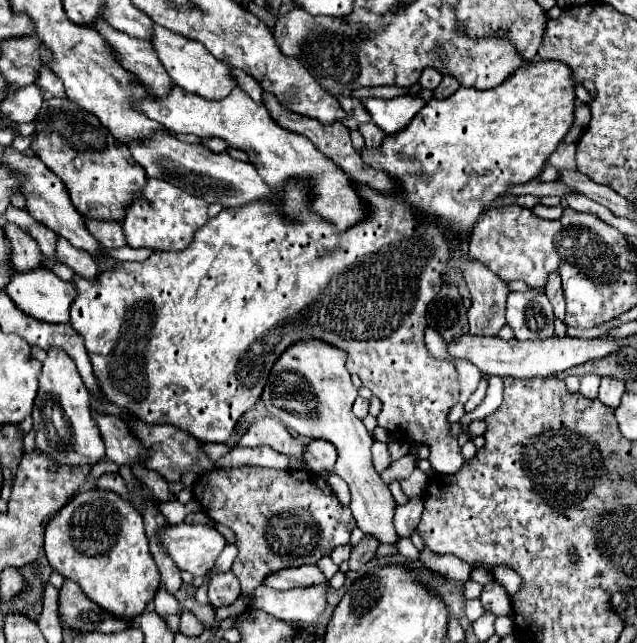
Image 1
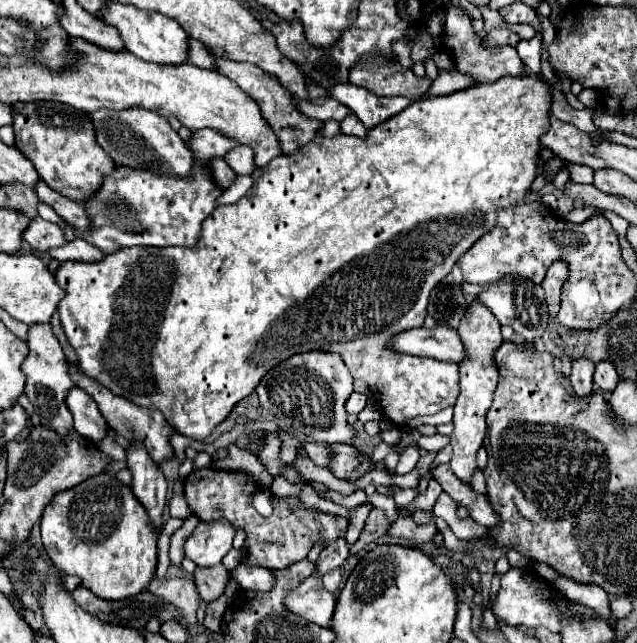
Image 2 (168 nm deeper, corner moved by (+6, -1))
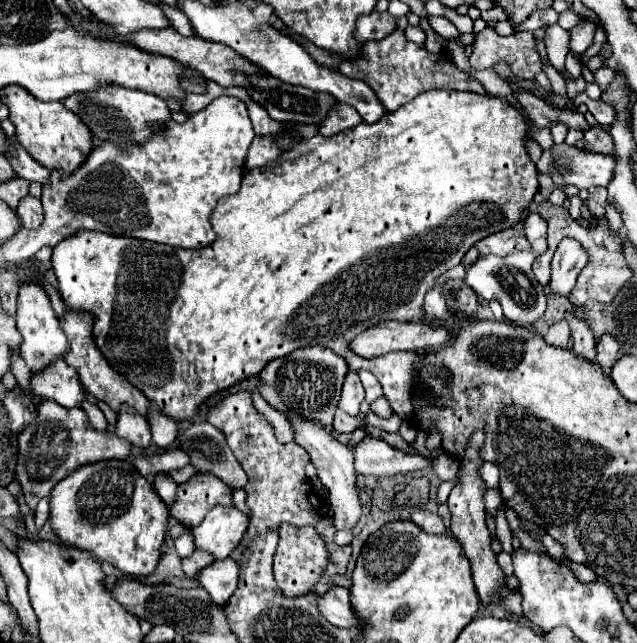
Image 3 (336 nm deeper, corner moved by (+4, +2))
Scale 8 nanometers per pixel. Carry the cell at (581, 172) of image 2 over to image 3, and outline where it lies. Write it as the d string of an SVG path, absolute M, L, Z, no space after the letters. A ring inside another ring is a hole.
M591 188L587 198L587 210L597 222L605 218L605 206L607 206L607 188Z

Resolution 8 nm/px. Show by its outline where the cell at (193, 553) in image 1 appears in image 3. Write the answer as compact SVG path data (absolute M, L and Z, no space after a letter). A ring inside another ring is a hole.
M215 506L209 510L205 520L197 528L193 528L195 544L197 548L211 552L215 558L227 558L241 542L247 526L249 516L235 506Z

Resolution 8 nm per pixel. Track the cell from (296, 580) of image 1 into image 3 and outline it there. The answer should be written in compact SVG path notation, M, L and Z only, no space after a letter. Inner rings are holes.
M223 558L223 560L215 560L207 568L203 568L195 576L195 580L211 594L211 598L217 604L223 606L237 588L237 576L239 576L237 564L233 564L231 558Z

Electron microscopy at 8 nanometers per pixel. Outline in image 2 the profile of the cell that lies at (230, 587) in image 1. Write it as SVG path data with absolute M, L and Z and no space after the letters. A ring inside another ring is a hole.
M221 563L207 569L201 569L201 567L195 569L195 585L205 603L219 599L227 583L229 583L229 571Z

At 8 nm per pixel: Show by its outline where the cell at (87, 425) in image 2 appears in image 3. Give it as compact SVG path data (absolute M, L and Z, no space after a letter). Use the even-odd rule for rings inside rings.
M55 358L41 370L31 370L31 392L53 400L65 408L81 406L83 402L83 388L77 380L77 372L65 364L63 358Z

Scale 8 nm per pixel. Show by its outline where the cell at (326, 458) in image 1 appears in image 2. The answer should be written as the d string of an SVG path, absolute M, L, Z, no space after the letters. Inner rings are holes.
M333 443L327 447L329 449L329 471L339 477L339 479L347 479L349 473L359 465L359 461L363 459L361 451L357 447L351 445L339 445Z

